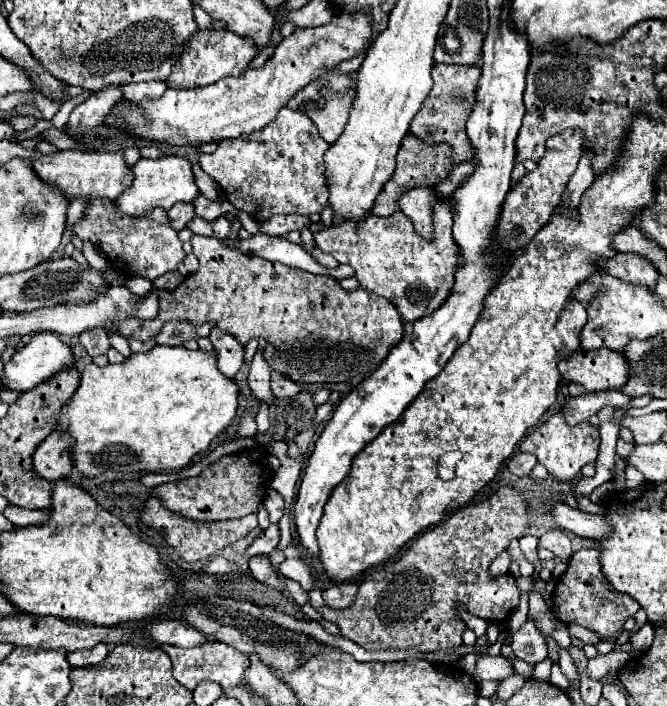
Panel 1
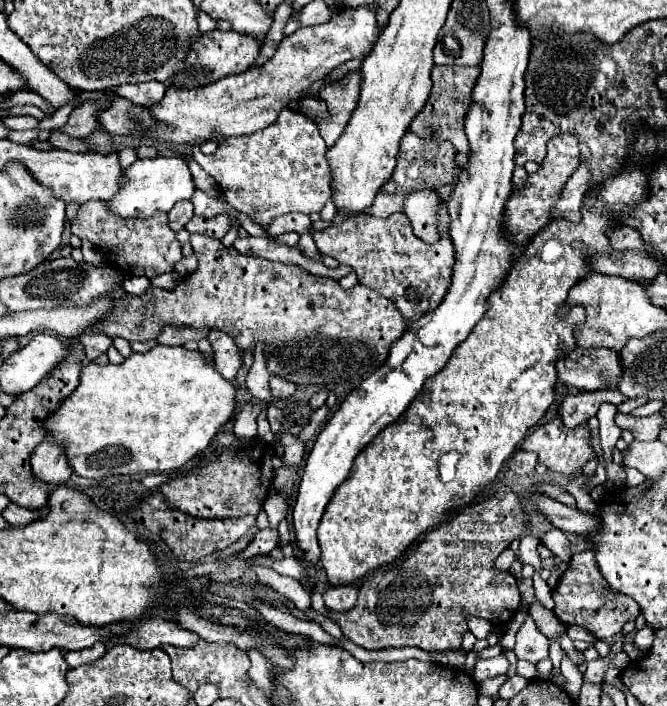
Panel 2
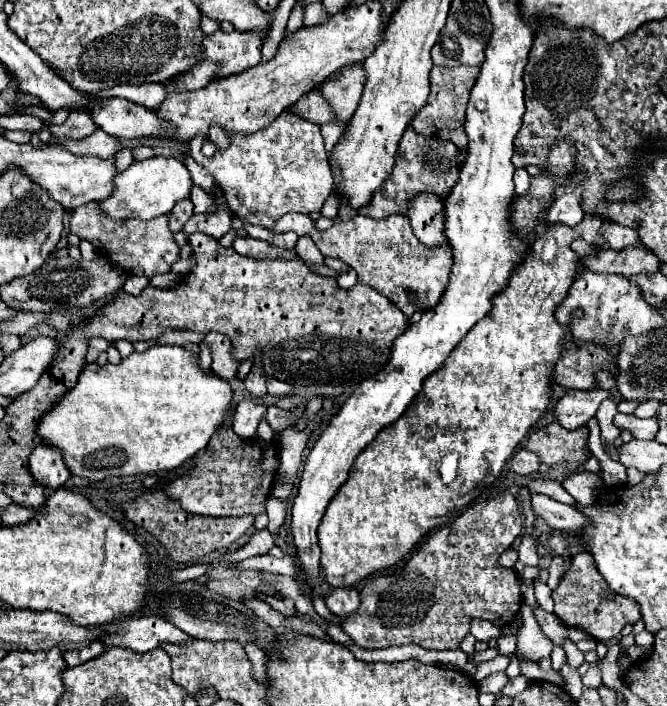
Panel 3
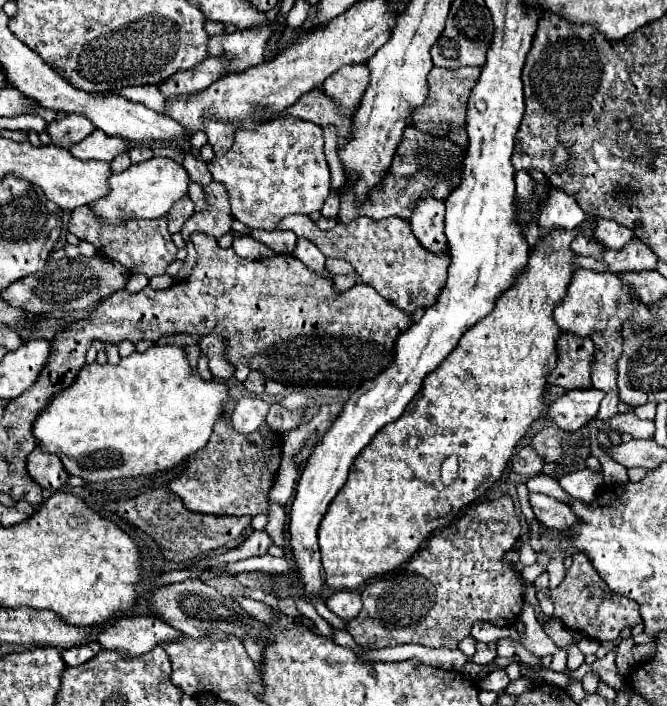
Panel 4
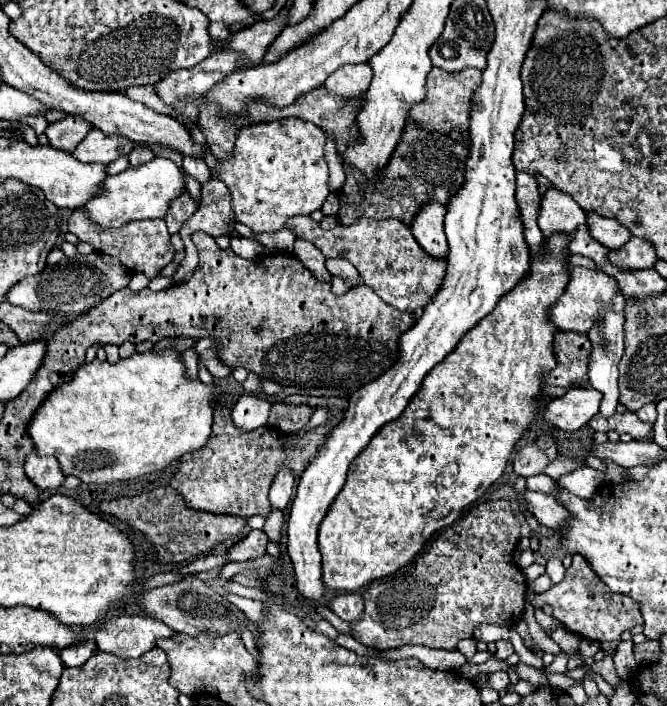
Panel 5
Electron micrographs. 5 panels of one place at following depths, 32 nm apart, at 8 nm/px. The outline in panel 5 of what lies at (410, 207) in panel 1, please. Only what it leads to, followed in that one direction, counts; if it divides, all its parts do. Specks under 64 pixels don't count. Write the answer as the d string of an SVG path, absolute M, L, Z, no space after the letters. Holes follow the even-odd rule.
M428 200L420 206L420 210L414 214L412 220L414 238L428 254L436 258L444 258L448 254L446 234L444 234L444 214L446 208L440 202Z

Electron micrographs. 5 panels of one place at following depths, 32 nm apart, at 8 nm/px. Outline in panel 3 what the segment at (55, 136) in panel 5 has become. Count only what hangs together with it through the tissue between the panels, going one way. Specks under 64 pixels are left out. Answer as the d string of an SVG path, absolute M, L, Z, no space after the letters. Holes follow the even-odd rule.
M72 110L64 124L52 126L50 130L56 136L68 136L72 140L80 140L80 138L86 138L88 134L92 134L96 130L96 124L86 110Z

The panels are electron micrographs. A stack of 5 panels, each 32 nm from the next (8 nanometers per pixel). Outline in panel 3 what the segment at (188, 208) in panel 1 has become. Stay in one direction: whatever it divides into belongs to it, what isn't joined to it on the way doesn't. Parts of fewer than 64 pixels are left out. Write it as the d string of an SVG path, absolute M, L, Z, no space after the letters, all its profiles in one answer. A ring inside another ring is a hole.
M180 200L180 202L176 202L176 206L168 212L170 230L172 230L172 232L180 232L182 226L190 220L192 210L194 210L194 206L192 206L190 200Z

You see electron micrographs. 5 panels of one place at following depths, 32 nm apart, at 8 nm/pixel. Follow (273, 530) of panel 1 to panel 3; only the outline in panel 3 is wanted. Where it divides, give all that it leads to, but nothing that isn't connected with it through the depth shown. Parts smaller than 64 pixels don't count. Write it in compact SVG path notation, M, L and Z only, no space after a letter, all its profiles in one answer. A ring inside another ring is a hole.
M262 530L258 534L254 534L248 544L236 552L227 552L221 555L217 562L240 562L240 560L246 560L246 558L252 558L252 556L260 556L260 554L268 554L270 548L276 546L276 536L270 532L270 530Z

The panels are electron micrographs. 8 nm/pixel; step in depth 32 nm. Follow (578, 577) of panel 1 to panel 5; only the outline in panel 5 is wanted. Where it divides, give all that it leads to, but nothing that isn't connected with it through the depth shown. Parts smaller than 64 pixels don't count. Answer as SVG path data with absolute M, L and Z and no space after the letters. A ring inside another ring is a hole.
M574 554L572 566L566 570L566 576L560 584L552 586L548 592L538 594L534 598L534 606L540 608L542 604L550 604L554 608L554 618L570 632L580 634L582 638L594 642L612 642L620 640L624 630L632 630L634 626L642 624L640 608L632 598L624 598L608 590L608 586L592 572L592 566L582 554Z

